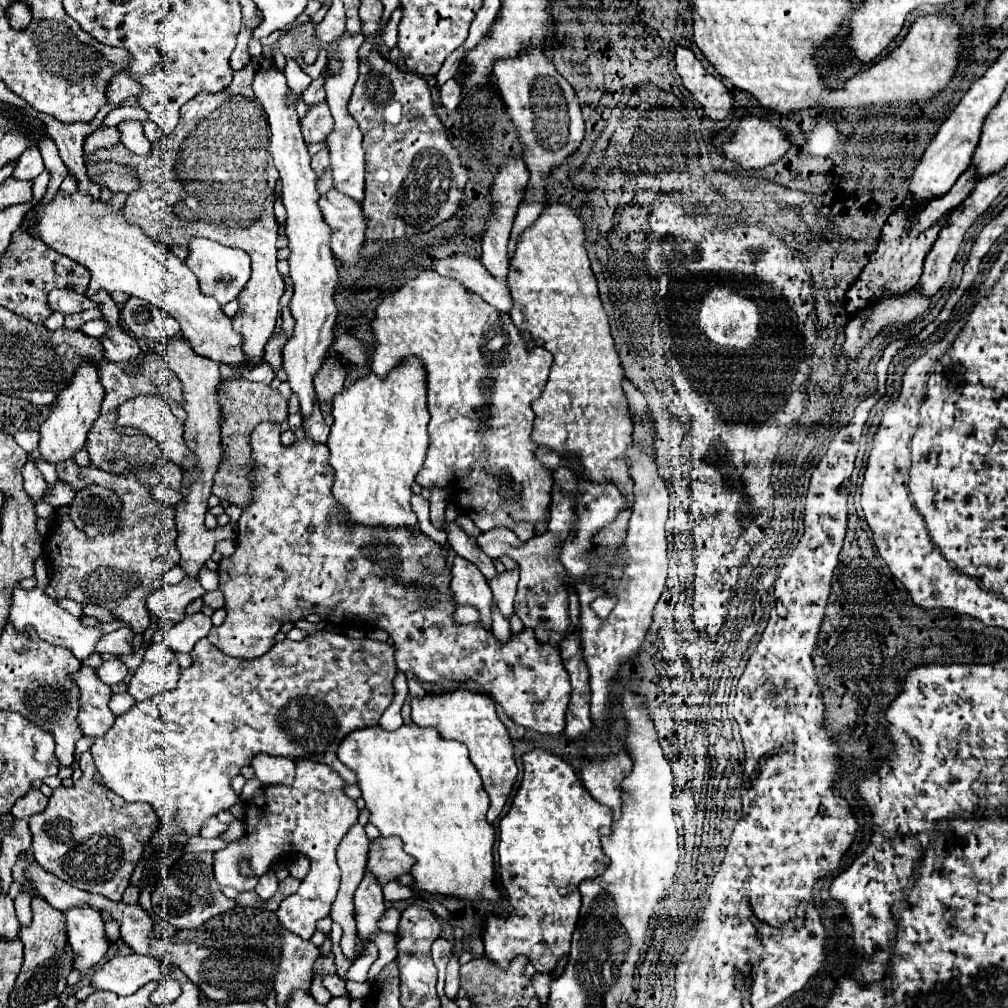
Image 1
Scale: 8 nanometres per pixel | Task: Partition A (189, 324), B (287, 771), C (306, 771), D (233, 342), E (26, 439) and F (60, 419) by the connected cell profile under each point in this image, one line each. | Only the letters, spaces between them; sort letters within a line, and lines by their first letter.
A D
B
C
E
F

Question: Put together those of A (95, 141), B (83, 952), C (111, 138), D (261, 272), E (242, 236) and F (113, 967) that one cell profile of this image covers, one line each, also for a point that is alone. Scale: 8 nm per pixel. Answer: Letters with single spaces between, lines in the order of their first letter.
A C
B
D E
F

